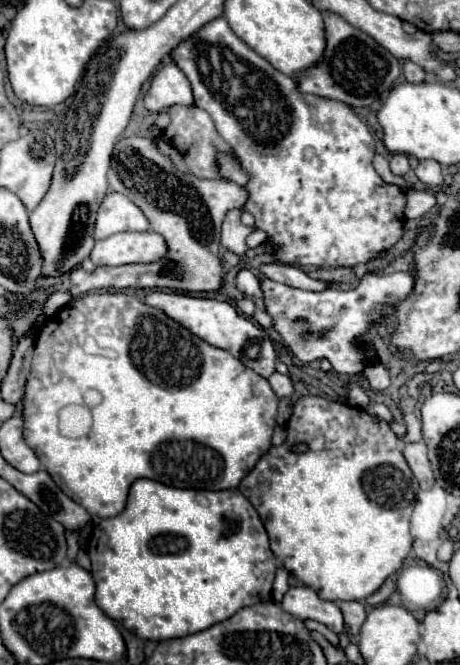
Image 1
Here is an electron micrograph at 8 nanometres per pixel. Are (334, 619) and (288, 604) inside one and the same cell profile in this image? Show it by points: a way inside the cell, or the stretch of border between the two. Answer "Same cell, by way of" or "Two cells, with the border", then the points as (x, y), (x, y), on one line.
Same cell, by way of (331, 617)

